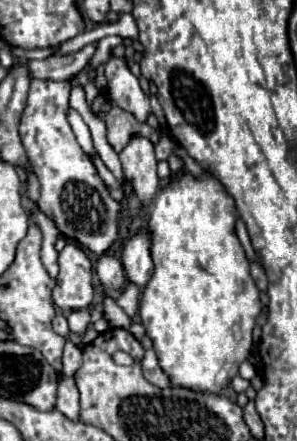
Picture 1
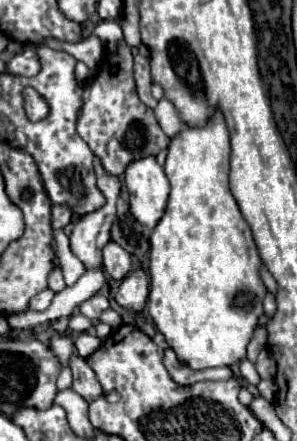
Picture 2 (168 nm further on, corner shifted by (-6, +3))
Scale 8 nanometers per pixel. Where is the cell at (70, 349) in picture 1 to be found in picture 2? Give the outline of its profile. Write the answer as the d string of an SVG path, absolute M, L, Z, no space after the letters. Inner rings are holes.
M72 354L70 356L70 368L72 368L72 374L74 374L74 384L72 388L88 402L96 400L100 396L100 384L96 382L94 378L94 372L92 368L88 366L88 362L78 356L78 354Z

